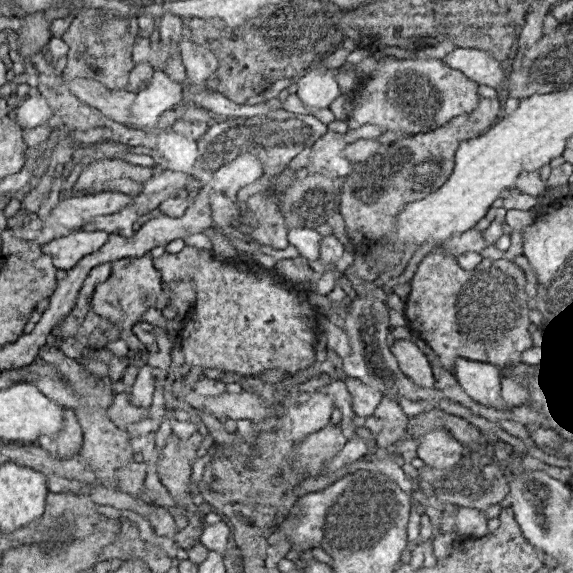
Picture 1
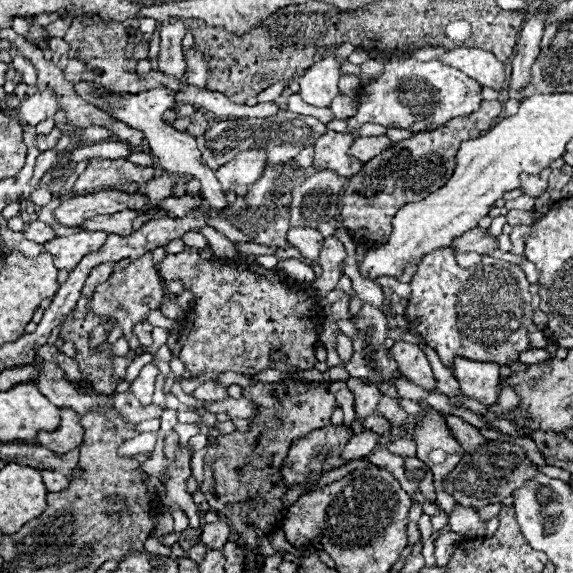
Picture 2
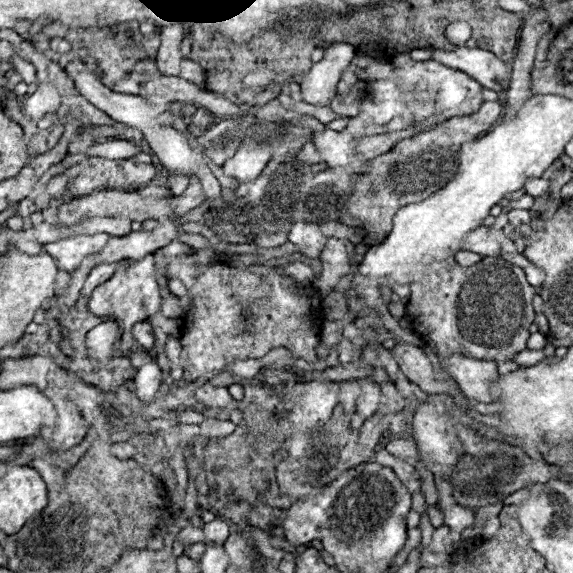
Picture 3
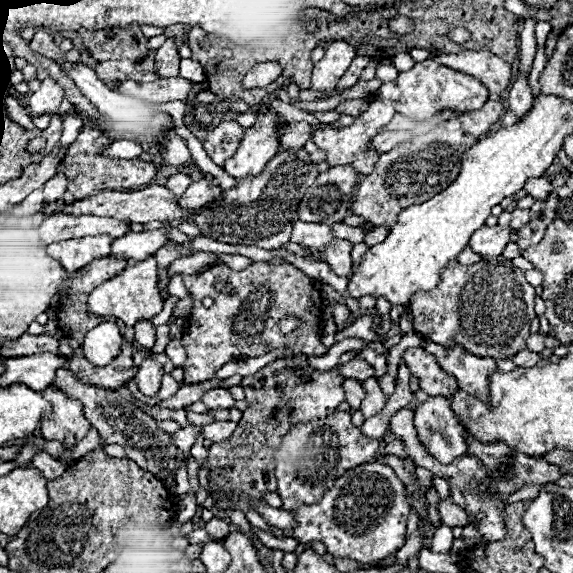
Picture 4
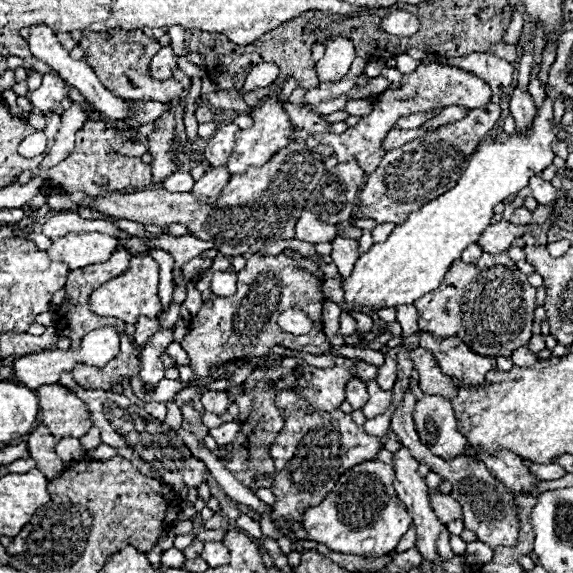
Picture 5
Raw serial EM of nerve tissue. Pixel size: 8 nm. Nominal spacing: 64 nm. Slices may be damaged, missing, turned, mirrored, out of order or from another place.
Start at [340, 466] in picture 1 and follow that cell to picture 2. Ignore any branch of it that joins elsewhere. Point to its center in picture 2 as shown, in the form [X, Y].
[359, 448]

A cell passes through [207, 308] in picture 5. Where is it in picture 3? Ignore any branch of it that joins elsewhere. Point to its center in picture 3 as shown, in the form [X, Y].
[235, 314]

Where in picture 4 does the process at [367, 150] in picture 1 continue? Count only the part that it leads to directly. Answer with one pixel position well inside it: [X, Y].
[384, 143]

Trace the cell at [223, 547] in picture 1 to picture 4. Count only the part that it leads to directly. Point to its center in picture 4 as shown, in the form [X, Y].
[218, 528]

